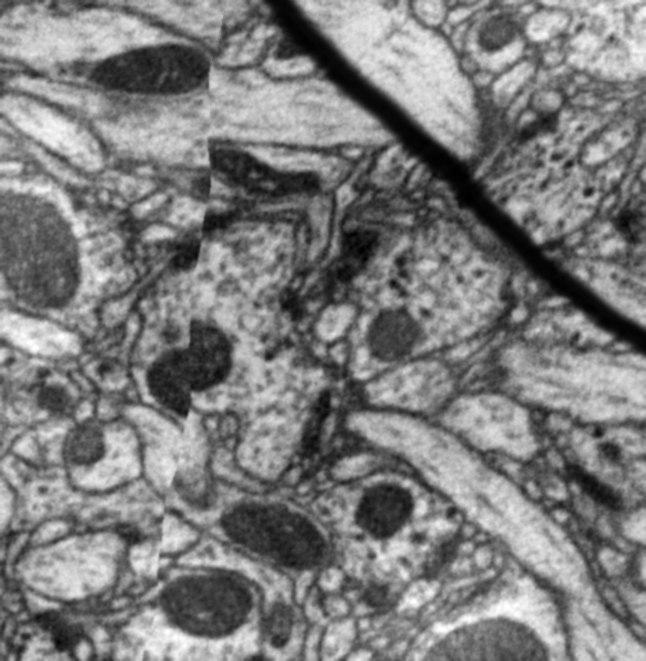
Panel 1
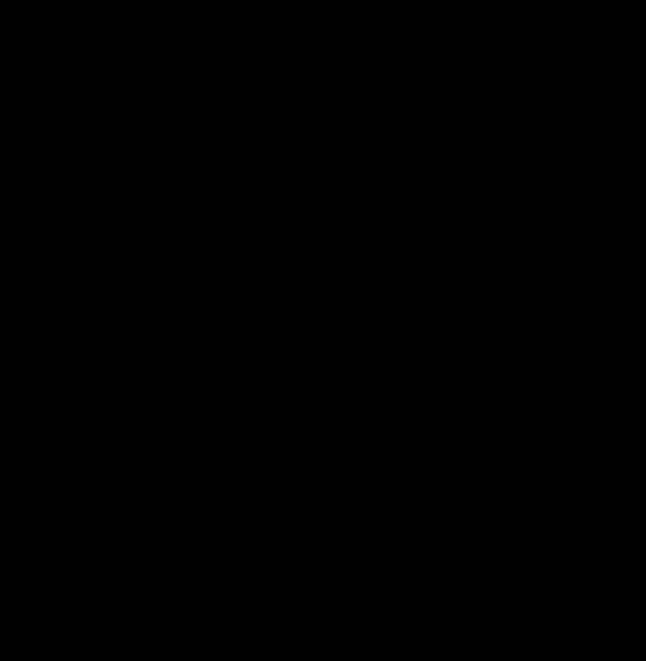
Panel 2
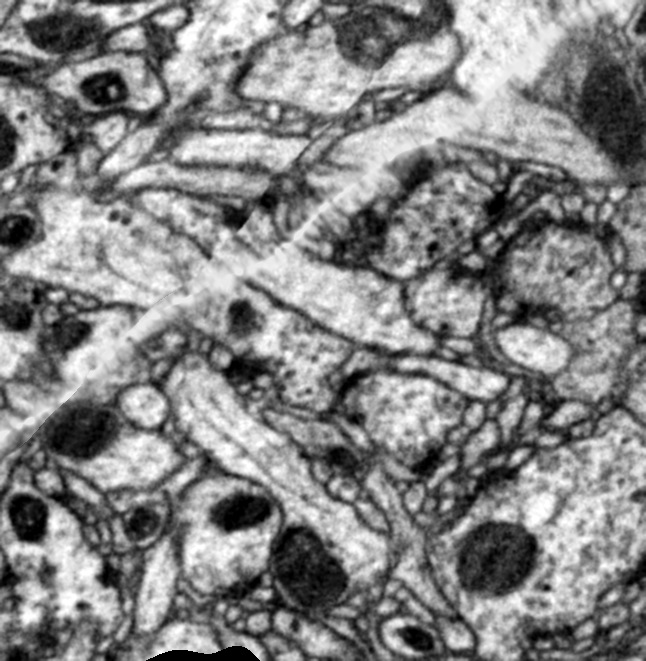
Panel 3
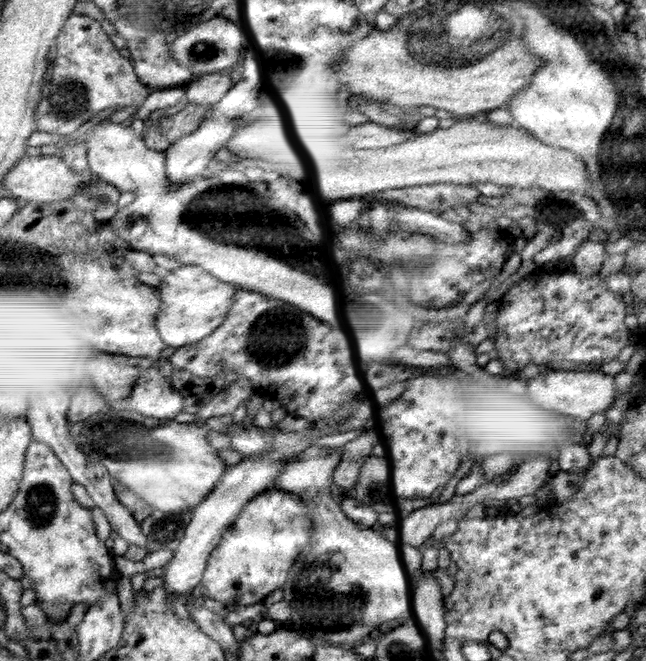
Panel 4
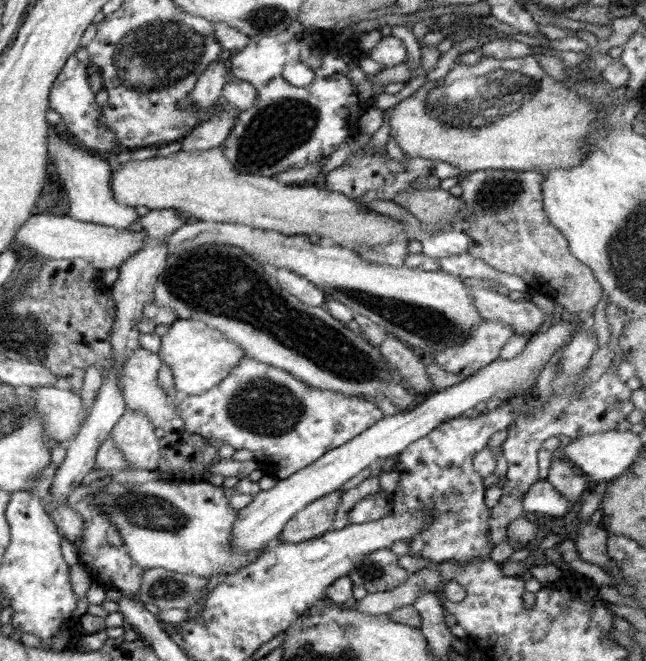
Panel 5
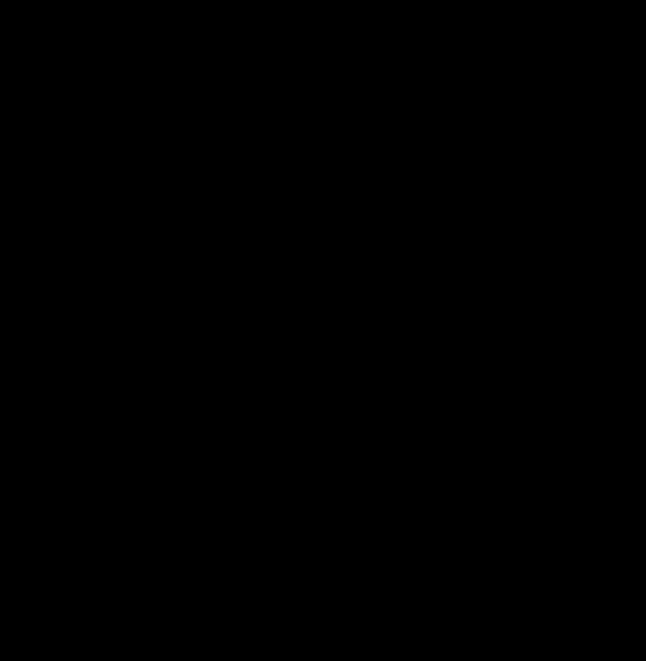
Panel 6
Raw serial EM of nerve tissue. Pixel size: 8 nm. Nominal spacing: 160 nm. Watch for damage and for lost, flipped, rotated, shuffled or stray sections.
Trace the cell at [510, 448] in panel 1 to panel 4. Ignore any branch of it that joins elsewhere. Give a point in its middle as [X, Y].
[580, 394]

